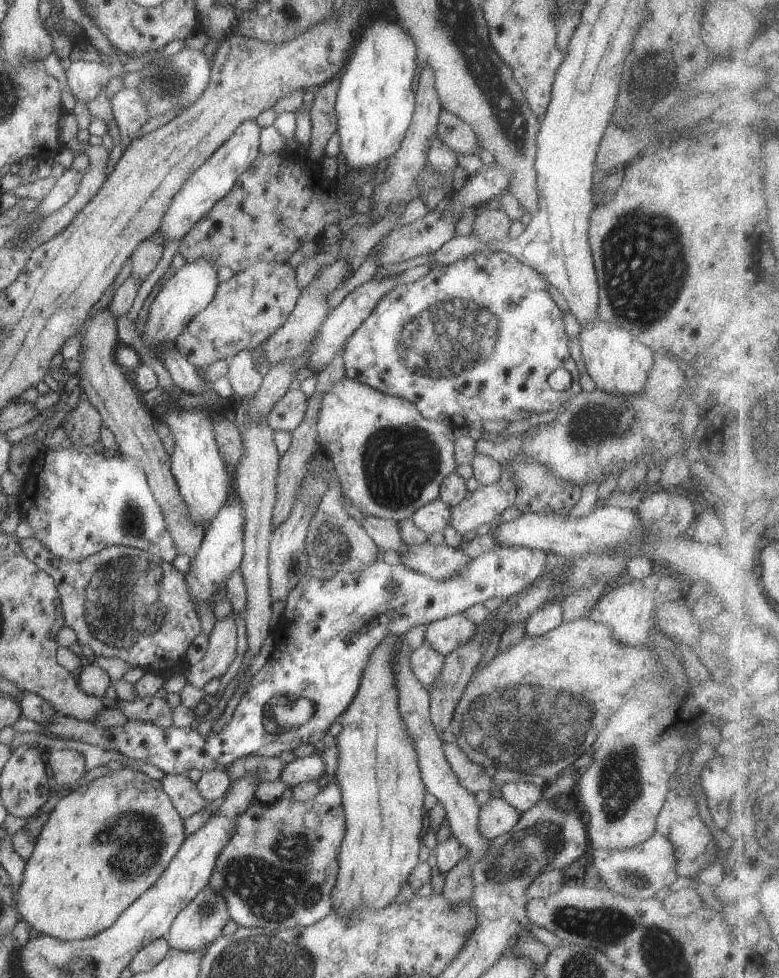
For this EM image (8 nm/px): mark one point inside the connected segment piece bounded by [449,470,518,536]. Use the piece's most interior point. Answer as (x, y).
(480, 507)

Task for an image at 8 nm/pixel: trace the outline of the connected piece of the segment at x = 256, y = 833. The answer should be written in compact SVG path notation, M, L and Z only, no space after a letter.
M336 778L329 784L323 784L321 791L306 802L283 795L273 803L264 804L256 800L236 820L232 840L218 856L208 886L224 896L228 916L240 928L273 931L312 926L332 911L330 894L338 876L338 856L345 830L342 792Z

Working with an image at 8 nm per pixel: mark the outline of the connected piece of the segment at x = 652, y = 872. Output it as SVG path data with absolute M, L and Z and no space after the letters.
M654 831L640 847L631 848L628 852L611 853L597 850L592 852L592 856L594 871L604 880L606 890L629 898L635 897L637 900L655 897L657 890L668 888L679 877L672 843L658 831Z

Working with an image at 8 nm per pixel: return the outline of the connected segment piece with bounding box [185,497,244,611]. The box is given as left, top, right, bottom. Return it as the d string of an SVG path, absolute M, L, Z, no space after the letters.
M233 497L222 510L218 510L218 514L212 518L196 556L191 559L190 571L185 574L190 600L194 603L196 611L200 608L197 602L203 602L204 605L207 604L209 608L214 609L216 603L212 600L212 596L226 586L226 580L234 570L240 570L244 558L243 526L244 510L236 497Z

